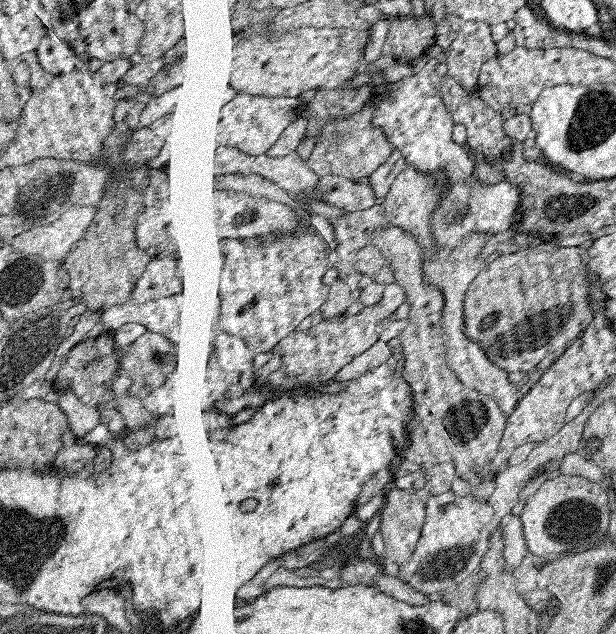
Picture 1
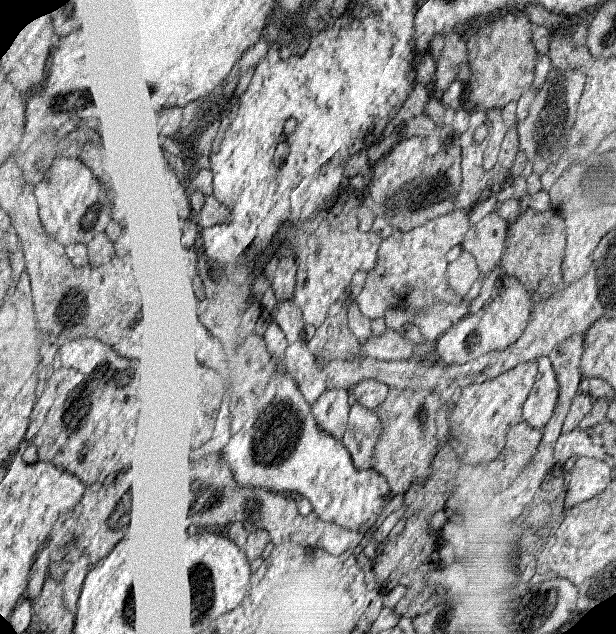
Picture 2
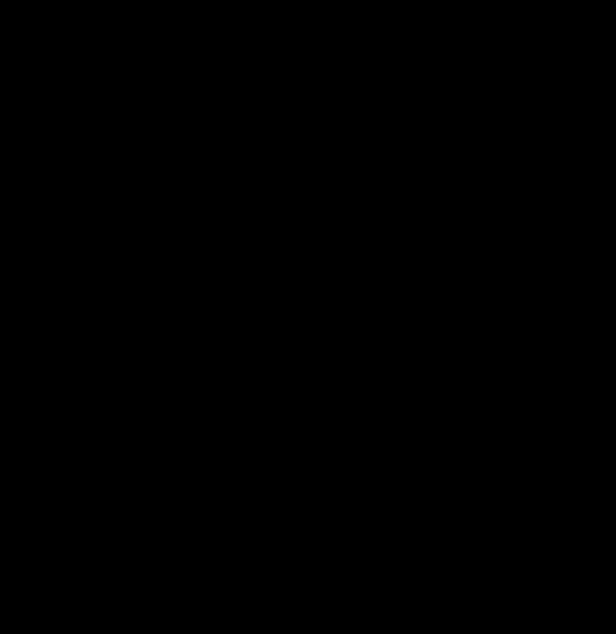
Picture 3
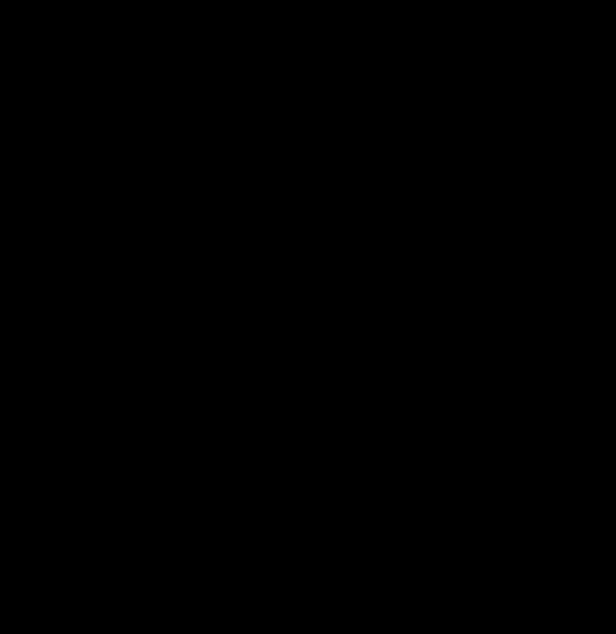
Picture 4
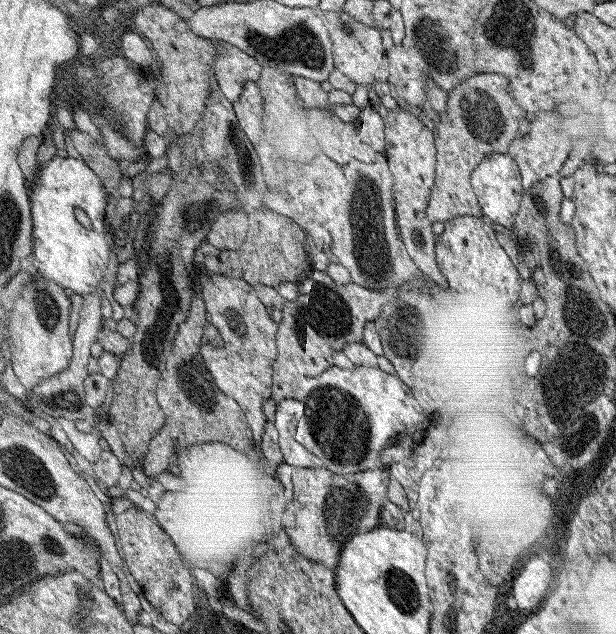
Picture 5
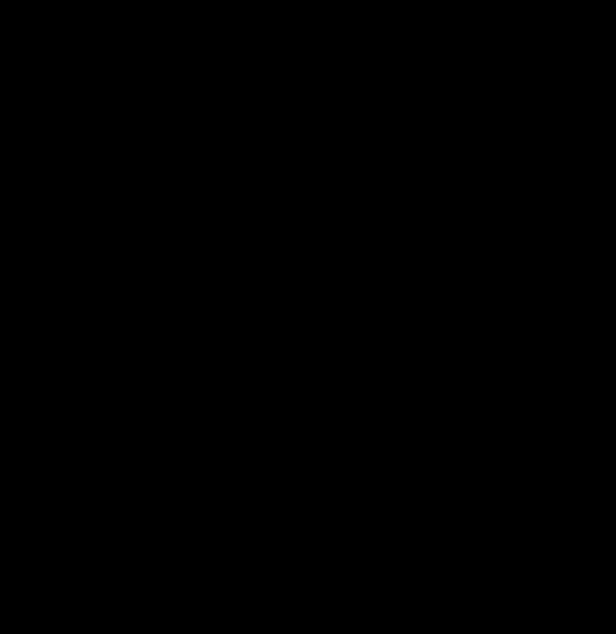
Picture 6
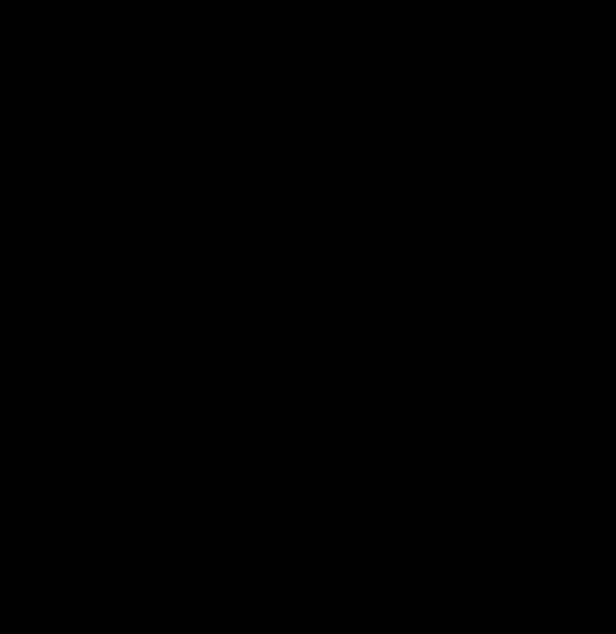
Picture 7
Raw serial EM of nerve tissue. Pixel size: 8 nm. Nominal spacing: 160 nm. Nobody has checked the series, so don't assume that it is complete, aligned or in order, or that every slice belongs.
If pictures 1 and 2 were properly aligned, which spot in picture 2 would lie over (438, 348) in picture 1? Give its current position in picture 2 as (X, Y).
(208, 332)

